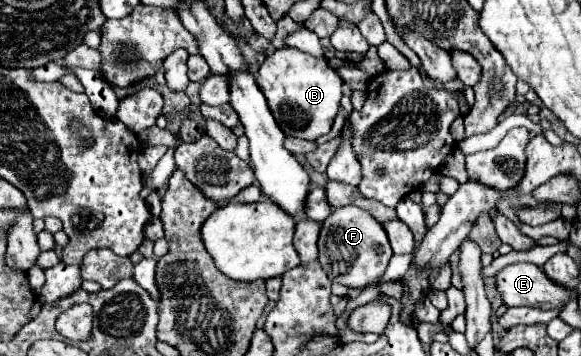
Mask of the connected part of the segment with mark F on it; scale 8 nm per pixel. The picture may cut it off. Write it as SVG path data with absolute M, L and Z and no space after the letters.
M343 206L333 210L321 226L319 264L333 282L339 282L347 288L365 288L369 284L375 284L385 274L391 256L393 250L389 248L389 238L385 236L383 226L373 220L369 212L357 206Z

